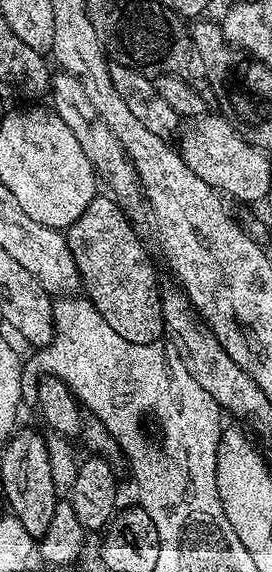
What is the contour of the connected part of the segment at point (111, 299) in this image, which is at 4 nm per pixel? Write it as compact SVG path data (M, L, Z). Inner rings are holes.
M96 194L85 212L65 229L69 254L73 256L73 262L79 271L79 282L82 291L87 291L91 304L98 316L105 318L108 328L113 330L125 342L137 342L138 344L151 344L164 335L163 327L163 297L159 280L155 277L155 268L135 233L126 212L107 194Z

